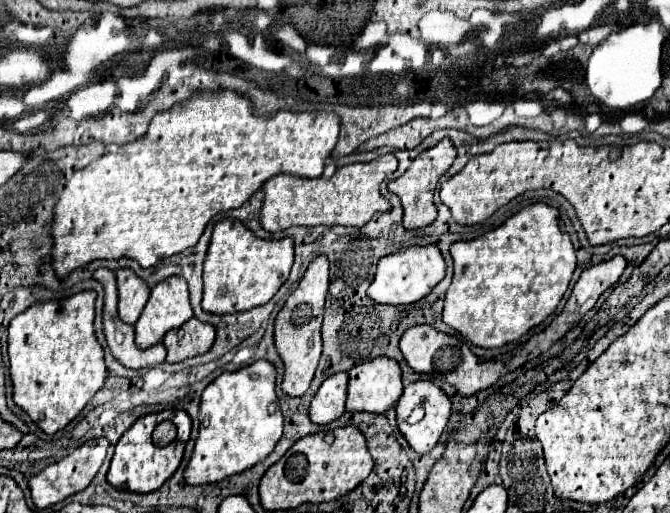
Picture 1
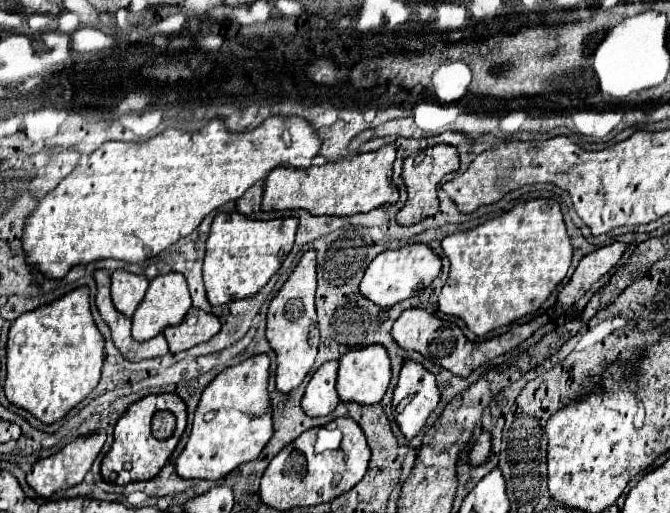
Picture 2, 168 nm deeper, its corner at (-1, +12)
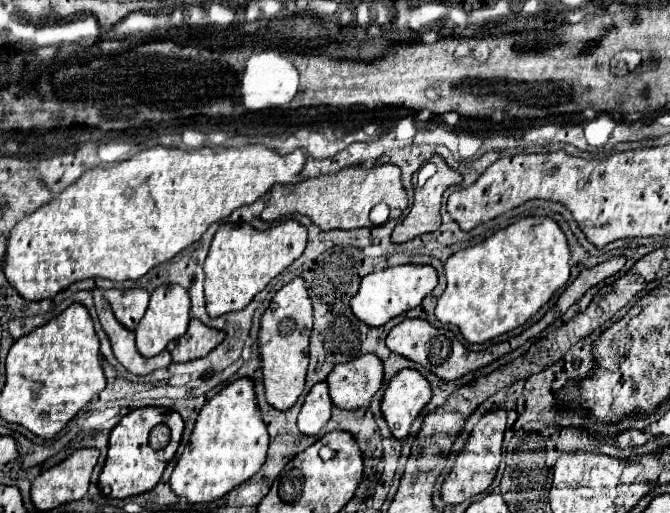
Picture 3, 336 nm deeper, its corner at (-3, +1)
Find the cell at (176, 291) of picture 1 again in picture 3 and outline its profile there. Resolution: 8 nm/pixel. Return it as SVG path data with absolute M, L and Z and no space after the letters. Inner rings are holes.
M160 285L152 295L150 295L150 305L146 309L146 315L142 317L142 321L136 327L136 347L144 357L154 357L160 351L166 349L166 345L172 339L178 339L180 335L184 335L184 331L188 329L188 321L190 321L190 295L188 291L184 291L184 287L180 285Z

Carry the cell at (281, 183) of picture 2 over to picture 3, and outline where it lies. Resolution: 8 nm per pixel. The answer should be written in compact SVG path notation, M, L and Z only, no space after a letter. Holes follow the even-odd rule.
M352 165L334 175L312 177L304 181L296 181L290 185L274 185L268 195L266 209L262 211L262 221L276 221L288 213L302 213L312 219L322 231L332 229L358 229L370 225L370 211L378 203L386 203L390 207L390 219L396 219L406 209L406 191L400 183L400 167L396 165L374 165L360 167Z

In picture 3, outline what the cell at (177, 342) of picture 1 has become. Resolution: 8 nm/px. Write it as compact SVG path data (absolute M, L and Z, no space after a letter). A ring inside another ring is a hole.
M192 317L186 335L178 337L176 341L170 341L166 349L170 351L174 363L186 363L192 359L206 357L214 347L218 347L224 341L224 337L224 331L212 329L204 325L200 319Z

